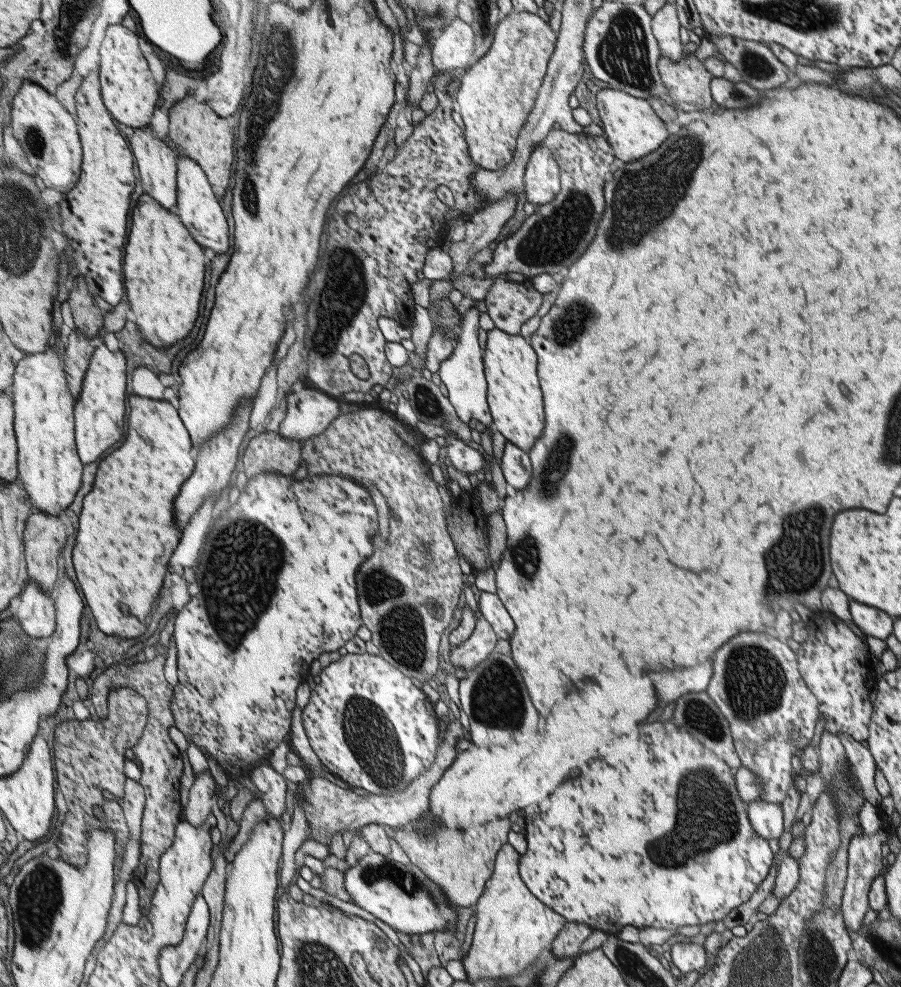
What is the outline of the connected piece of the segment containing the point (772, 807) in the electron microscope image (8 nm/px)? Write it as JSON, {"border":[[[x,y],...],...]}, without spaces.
{"border":[[[756,800],[747,805],[747,814],[755,831],[764,838],[780,838],[784,831],[783,810],[780,804]]]}

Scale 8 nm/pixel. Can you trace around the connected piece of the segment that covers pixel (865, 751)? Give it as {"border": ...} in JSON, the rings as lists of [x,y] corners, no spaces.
{"border":[[[840,733],[837,735],[845,748],[847,764],[863,788],[863,797],[876,807],[883,796],[877,791],[875,785],[875,772],[878,768],[872,753],[866,744],[854,740],[850,734]]]}

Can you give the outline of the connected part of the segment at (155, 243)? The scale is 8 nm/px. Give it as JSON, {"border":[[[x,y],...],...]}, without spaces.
{"border":[[[148,193],[140,197],[134,211],[132,232],[125,274],[133,317],[154,346],[168,348],[188,338],[196,328],[204,300],[209,256],[178,212],[166,208],[157,197]]]}

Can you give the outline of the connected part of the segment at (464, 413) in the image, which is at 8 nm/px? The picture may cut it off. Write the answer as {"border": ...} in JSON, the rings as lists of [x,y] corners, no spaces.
{"border":[[[472,307],[464,310],[460,327],[462,333],[456,338],[456,346],[452,354],[441,362],[438,374],[444,386],[448,389],[449,401],[453,404],[459,419],[469,425],[471,418],[476,418],[480,424],[486,426],[485,433],[491,435],[494,431],[493,418],[487,401],[488,383],[484,372],[484,349],[479,343],[480,310]]]}

